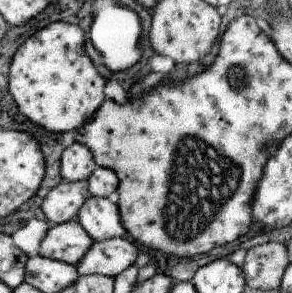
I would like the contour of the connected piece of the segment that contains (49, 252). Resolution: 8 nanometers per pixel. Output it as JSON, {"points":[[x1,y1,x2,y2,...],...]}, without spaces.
{"points":[[76,220,49,225,40,252,42,257,77,265,93,240]]}

